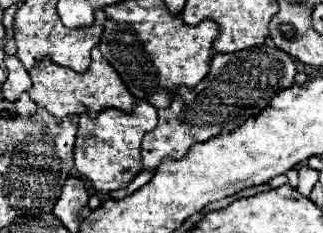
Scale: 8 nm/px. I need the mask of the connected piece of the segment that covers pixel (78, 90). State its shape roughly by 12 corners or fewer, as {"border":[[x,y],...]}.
{"border":[[97,47],[75,73],[45,57],[31,101],[55,117],[95,117],[135,99]]}

